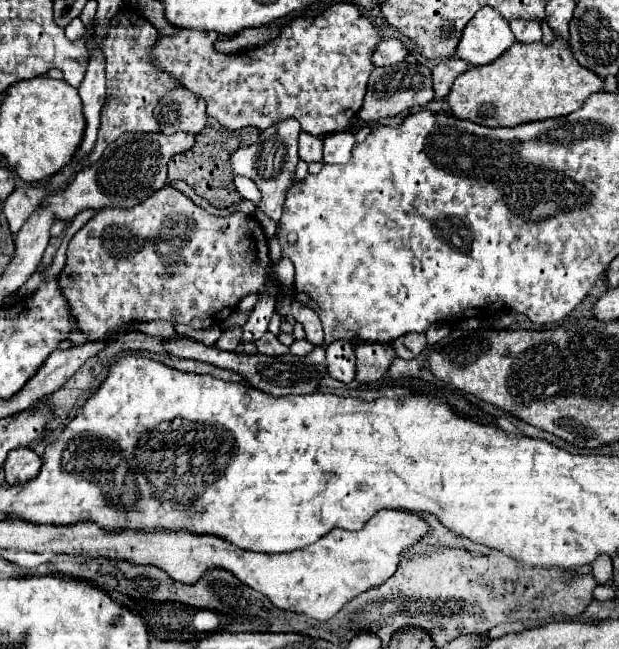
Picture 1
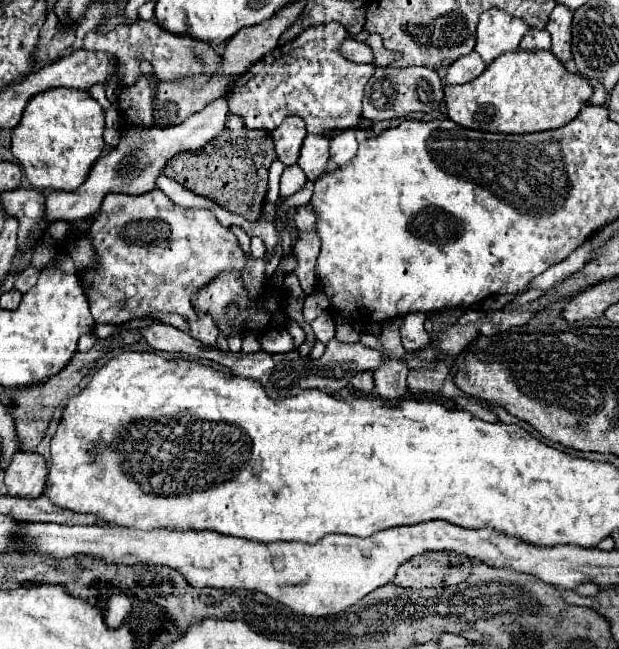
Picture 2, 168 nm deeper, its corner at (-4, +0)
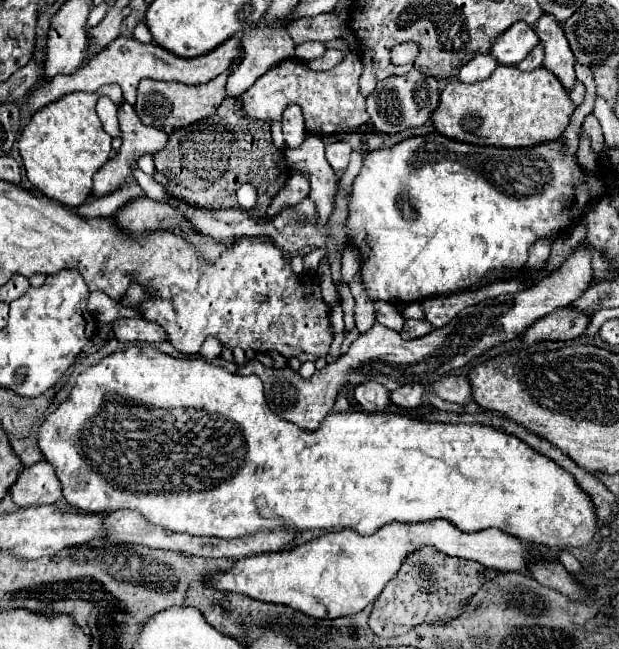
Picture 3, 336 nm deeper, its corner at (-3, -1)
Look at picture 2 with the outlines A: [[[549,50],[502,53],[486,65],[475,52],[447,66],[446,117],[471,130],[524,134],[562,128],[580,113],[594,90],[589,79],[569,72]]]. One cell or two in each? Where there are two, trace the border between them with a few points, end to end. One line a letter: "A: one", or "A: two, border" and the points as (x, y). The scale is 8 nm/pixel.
A: two, border (486, 65), (472, 80), (446, 85)

